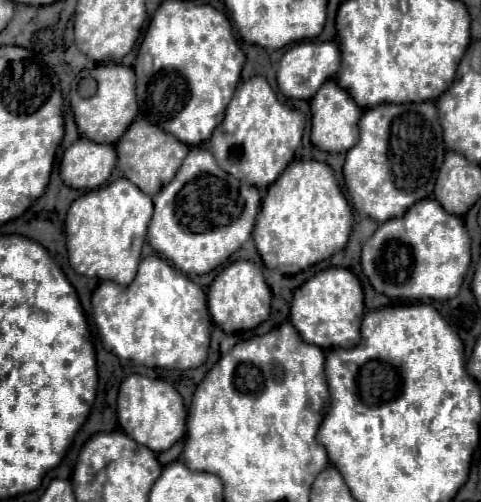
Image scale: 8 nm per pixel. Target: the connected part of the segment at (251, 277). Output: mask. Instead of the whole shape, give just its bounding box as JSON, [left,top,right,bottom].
[207,261,271,333]

